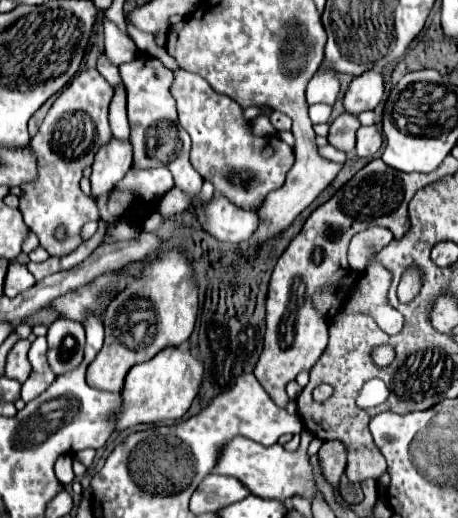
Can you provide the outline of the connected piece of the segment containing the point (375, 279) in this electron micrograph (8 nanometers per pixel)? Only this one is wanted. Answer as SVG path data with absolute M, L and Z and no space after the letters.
M375 258L369 260L365 272L359 278L359 288L347 302L347 312L373 316L377 326L395 336L403 328L403 316L389 304L387 290L391 286L391 272L387 272Z

